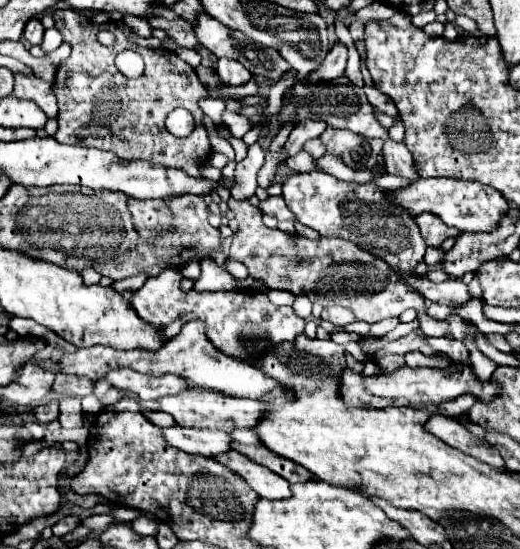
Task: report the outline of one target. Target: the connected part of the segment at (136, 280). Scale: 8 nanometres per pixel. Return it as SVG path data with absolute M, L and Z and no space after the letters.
M142 271L139 274L128 277L122 280L116 280L113 282L111 287L117 293L123 294L126 291L136 291L143 286L145 281L148 279L146 272Z

